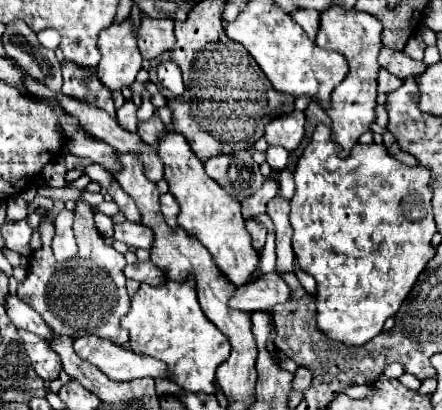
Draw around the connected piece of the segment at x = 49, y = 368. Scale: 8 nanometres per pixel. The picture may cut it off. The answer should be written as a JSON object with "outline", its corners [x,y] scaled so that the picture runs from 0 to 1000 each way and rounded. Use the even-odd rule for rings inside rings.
{"outline":[[[45,807],[45,822],[50,822],[50,837],[59,846],[59,861],[63,861],[86,920],[95,920],[100,929],[131,924],[131,915],[140,905],[140,880],[118,856],[118,846],[104,832],[90,832],[90,822],[81,822],[77,812]]]}

